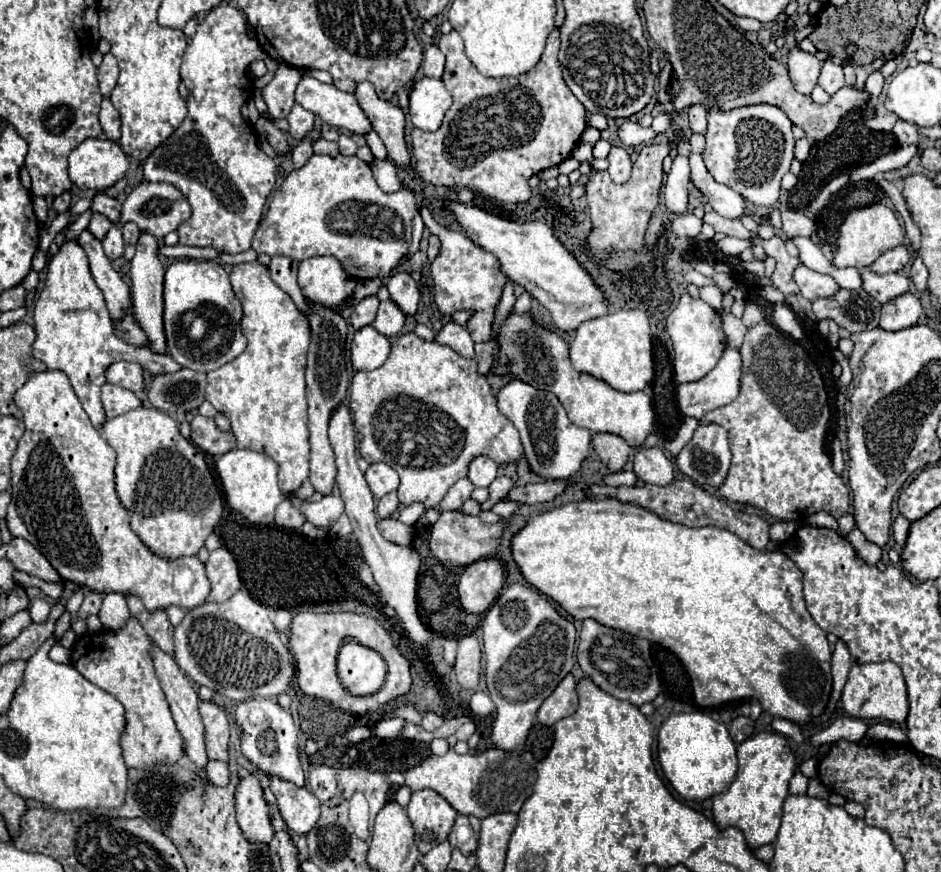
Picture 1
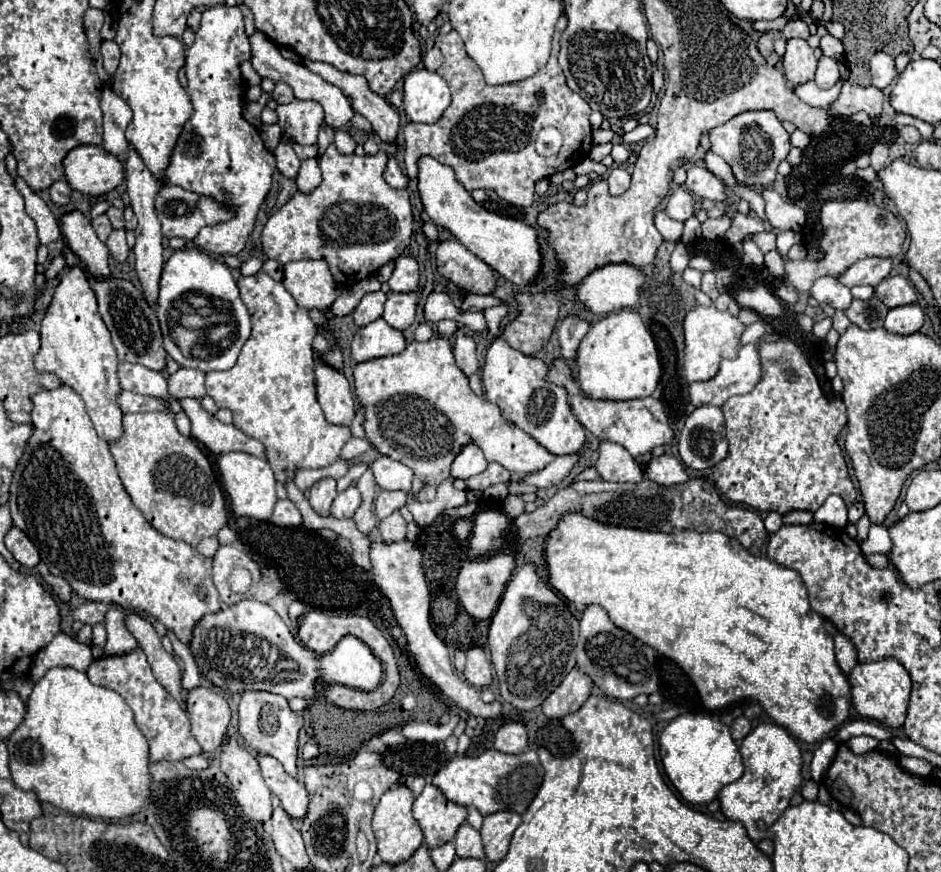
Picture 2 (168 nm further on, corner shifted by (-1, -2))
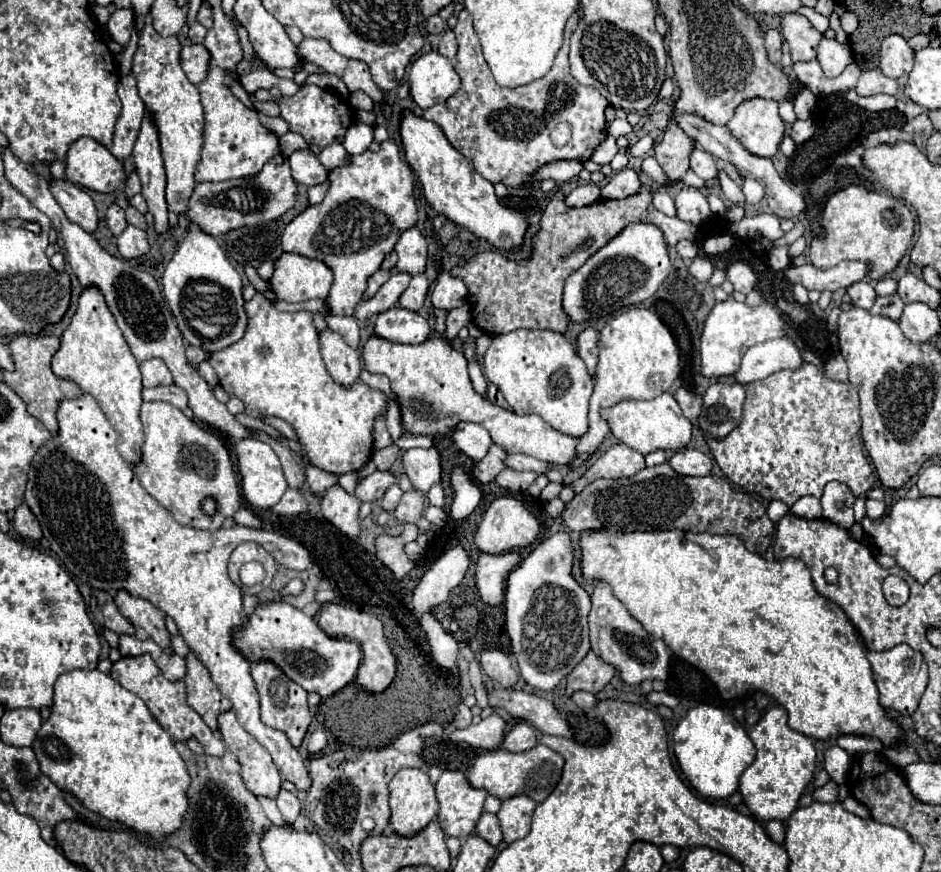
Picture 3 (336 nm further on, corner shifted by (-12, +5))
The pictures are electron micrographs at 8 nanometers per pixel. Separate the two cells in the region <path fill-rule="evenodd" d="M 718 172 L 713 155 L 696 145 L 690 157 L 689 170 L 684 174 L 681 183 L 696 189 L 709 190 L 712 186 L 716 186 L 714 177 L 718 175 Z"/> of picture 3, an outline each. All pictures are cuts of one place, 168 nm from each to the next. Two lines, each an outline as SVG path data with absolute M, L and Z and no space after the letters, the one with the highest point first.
M697 145L690 157L689 169L692 169L698 177L705 180L714 180L714 177L716 177L719 172L715 167L715 158L713 158L713 155Z
M689 169L686 174L684 174L681 183L684 186L695 187L696 189L709 190L712 186L716 186L716 179L714 180L705 180L698 177L692 169Z

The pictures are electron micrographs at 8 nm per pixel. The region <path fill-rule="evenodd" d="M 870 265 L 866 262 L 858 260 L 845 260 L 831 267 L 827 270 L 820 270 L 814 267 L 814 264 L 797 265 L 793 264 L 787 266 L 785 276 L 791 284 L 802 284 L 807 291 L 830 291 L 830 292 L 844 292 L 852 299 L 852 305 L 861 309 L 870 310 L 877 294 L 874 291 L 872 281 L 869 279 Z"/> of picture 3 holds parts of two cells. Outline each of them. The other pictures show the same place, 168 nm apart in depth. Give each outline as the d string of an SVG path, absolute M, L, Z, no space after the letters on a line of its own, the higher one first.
M845 260L827 270L820 270L814 264L787 266L785 276L791 284L802 284L807 291L843 292L845 288L869 279L870 265L858 260Z
M870 279L858 281L845 288L843 291L852 299L852 305L861 309L870 310L877 294L874 291L874 286Z

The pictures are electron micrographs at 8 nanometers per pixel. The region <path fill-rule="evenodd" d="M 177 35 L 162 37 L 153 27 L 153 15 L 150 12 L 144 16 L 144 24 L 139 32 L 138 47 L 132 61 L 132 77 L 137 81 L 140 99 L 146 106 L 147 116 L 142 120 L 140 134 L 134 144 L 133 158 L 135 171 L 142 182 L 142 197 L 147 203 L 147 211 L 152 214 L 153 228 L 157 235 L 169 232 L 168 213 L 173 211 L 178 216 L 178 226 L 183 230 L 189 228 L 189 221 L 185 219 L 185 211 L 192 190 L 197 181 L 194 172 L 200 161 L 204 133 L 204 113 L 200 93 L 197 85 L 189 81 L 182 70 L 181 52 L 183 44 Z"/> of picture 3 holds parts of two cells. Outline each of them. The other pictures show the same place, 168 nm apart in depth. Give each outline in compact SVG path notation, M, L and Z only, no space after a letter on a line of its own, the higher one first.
M153 15L144 16L144 24L139 32L138 47L132 61L132 77L137 81L140 99L146 106L148 118L153 121L158 132L161 157L167 176L166 202L168 210L178 216L178 226L189 228L185 211L192 190L197 181L194 172L200 161L204 133L204 113L197 85L189 81L182 70L181 52L183 44L177 35L162 37L153 27Z
M145 117L142 120L140 134L138 134L138 139L136 144L134 144L133 158L135 161L135 171L140 177L142 182L142 197L144 197L147 203L147 211L152 214L153 217L153 228L157 235L162 235L169 232L171 227L168 225L168 203L166 202L166 184L167 176L165 173L164 162L161 157L161 149L159 143L158 132L154 128L153 121Z

